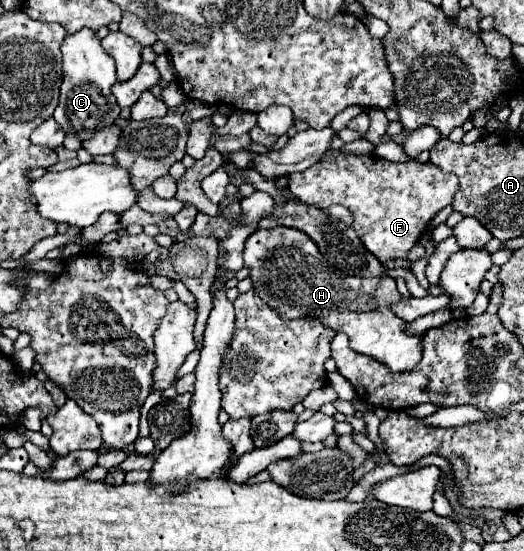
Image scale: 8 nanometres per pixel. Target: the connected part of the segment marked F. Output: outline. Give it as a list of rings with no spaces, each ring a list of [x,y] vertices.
[[[330,148],[318,164],[292,174],[288,188],[298,200],[318,208],[328,208],[330,204],[346,206],[354,214],[358,238],[370,254],[386,262],[406,258],[408,250],[420,240],[436,212],[452,204],[458,190],[458,178],[432,162],[420,164],[412,158],[390,162],[374,154],[346,154]]]

